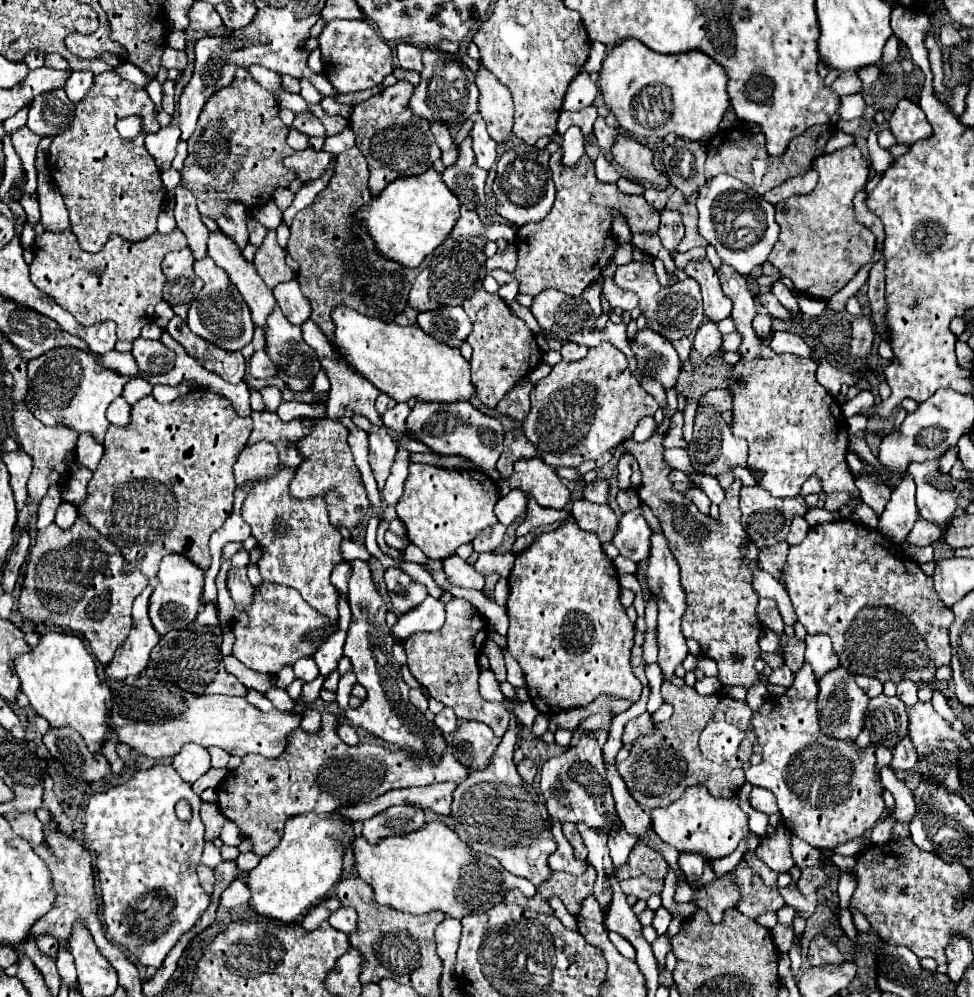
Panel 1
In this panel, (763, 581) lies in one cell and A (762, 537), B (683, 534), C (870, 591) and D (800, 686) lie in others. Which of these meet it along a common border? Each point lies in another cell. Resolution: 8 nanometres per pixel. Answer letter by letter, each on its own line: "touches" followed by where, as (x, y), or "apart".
A: apart
B: touches (752, 585)
C: touches (792, 603)
D: apart

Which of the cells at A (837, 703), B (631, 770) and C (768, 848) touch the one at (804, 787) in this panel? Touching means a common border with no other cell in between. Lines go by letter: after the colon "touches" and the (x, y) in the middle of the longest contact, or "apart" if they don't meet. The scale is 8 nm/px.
A: touches (824, 733)
B: touches (752, 729)
C: touches (787, 828)

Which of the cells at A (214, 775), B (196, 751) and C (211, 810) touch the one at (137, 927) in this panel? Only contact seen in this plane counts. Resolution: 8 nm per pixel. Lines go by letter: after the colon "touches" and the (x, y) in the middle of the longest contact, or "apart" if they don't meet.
A: touches (194, 790)
B: touches (180, 775)
C: touches (202, 821)

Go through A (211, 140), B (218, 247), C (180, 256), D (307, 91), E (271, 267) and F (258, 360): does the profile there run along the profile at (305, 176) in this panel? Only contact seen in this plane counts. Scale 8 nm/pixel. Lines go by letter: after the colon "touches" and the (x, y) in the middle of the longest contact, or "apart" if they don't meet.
A: touches (288, 168)
B: apart
C: apart
D: apart
E: apart
F: apart

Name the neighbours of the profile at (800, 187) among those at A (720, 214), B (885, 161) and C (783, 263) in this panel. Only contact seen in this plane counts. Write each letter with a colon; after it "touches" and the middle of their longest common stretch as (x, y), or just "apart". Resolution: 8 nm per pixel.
A: touches (767, 201)
B: apart
C: touches (802, 193)

